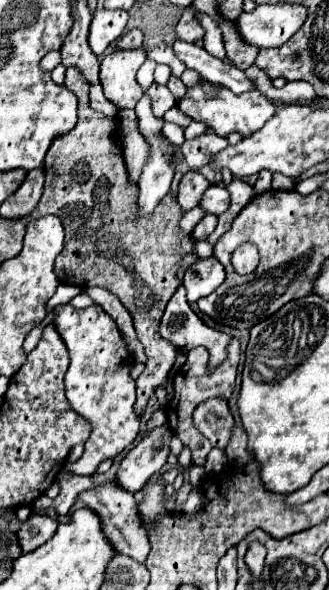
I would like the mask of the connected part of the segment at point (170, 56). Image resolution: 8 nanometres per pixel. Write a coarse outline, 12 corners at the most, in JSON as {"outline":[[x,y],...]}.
{"outline":[[172,45],[146,49],[148,59],[168,65],[180,77],[186,65],[174,55]]}

